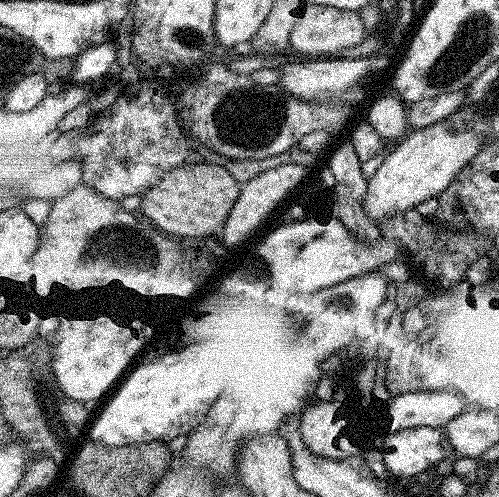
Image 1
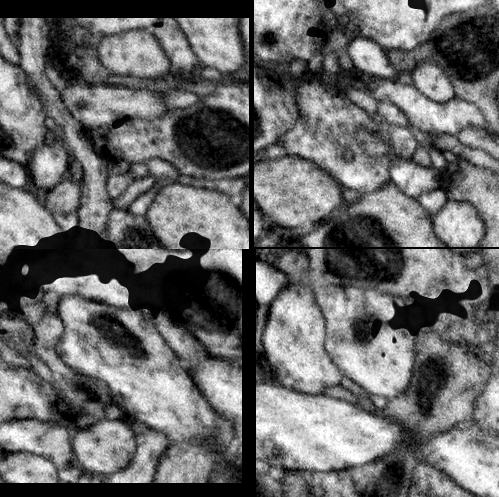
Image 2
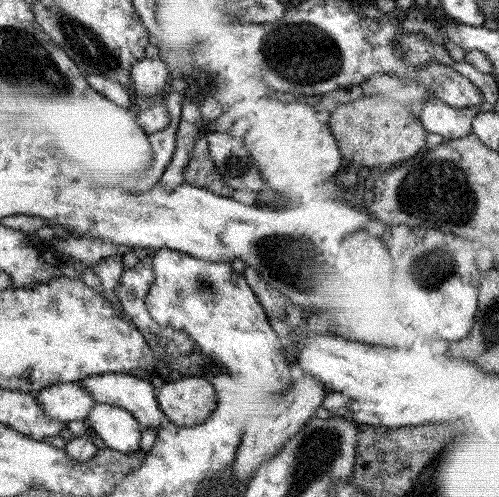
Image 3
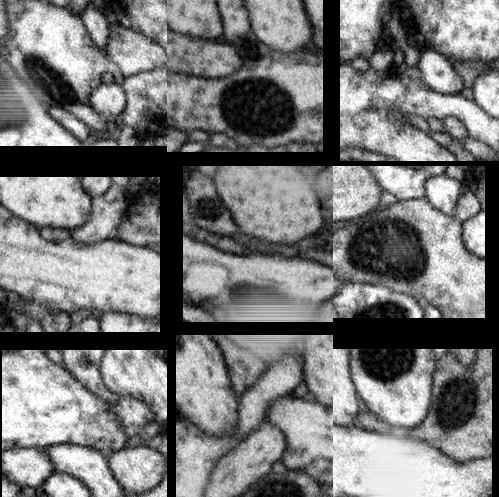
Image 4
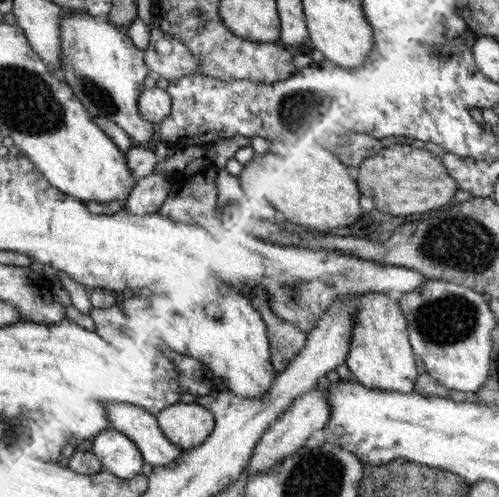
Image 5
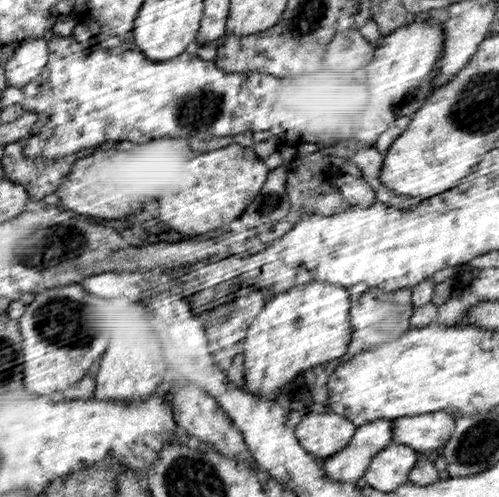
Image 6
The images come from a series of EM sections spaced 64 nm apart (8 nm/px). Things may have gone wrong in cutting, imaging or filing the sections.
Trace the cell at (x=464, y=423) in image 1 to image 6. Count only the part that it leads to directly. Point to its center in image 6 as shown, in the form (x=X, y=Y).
(x=427, y=433)

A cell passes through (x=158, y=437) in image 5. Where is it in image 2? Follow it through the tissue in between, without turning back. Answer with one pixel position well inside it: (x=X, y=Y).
(x=28, y=435)

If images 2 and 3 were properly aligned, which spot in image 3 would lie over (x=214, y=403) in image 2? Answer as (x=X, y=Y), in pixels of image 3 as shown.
(x=300, y=366)

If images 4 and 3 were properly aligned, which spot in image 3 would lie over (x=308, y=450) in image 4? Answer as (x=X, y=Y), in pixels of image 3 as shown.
(x=350, y=393)

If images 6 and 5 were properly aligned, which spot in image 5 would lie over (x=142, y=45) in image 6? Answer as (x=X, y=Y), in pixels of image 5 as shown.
(x=369, y=55)

